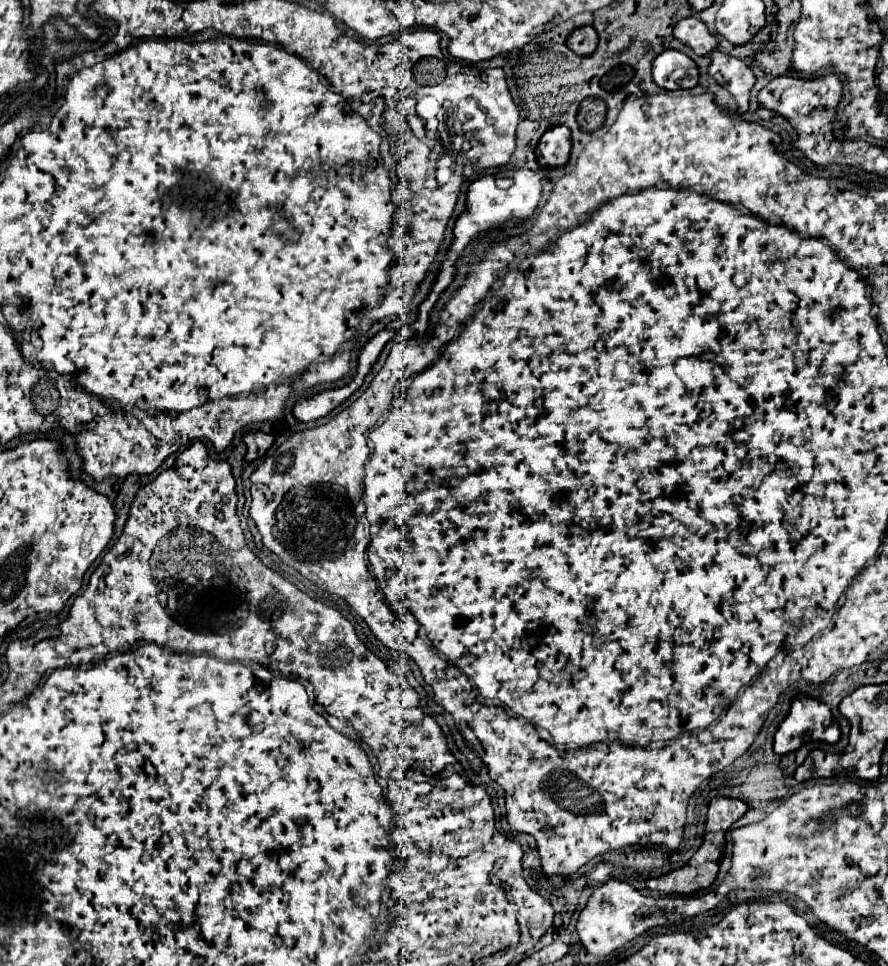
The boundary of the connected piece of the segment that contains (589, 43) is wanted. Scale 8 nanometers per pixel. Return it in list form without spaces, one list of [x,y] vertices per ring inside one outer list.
[[[583,26],[583,28],[577,28],[569,40],[567,40],[567,46],[579,54],[579,56],[589,56],[595,52],[599,44],[599,38],[597,38],[597,32],[593,26]]]

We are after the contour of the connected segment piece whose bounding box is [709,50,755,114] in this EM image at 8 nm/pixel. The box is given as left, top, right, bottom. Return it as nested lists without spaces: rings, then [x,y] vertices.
[[[713,50],[711,64],[709,64],[709,76],[715,78],[719,86],[731,92],[733,100],[737,102],[739,114],[749,110],[749,92],[755,84],[755,76],[745,62],[729,54],[723,54],[719,50]]]

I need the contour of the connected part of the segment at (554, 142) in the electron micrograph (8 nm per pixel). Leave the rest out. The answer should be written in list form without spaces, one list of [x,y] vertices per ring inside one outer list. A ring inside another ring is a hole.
[[[565,126],[549,128],[539,144],[537,144],[537,162],[541,168],[563,168],[569,160],[569,150],[571,150],[571,132]]]

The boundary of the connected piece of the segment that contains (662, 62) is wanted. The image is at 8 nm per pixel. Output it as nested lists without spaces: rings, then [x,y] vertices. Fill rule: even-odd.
[[[677,50],[661,52],[653,62],[653,80],[665,90],[693,88],[697,84],[699,70],[695,62]]]

